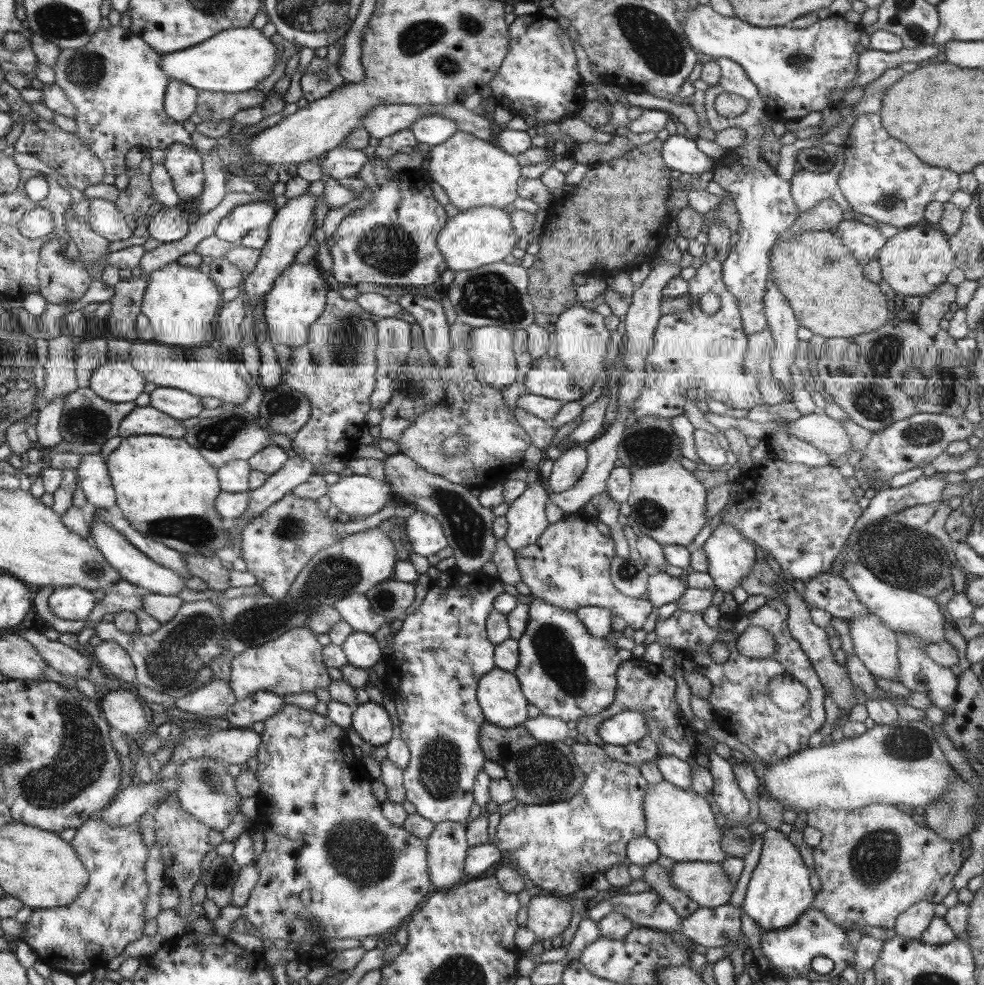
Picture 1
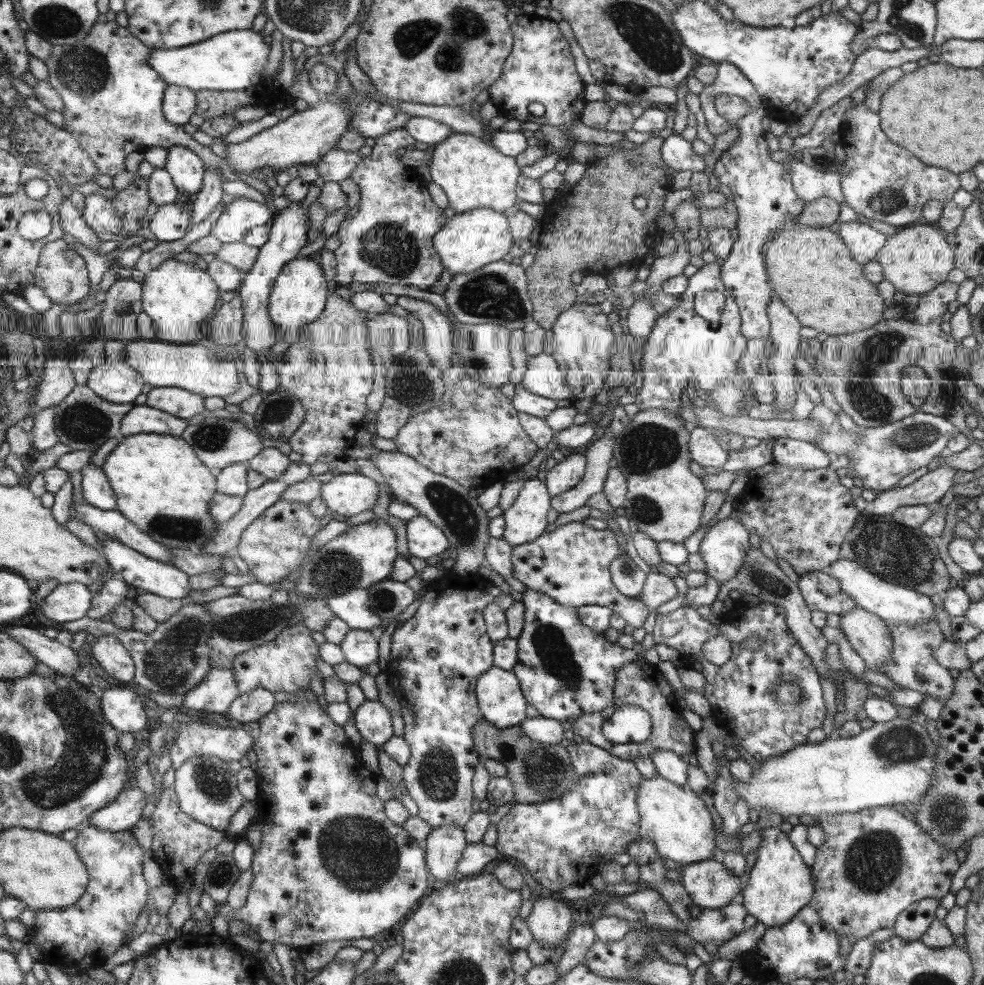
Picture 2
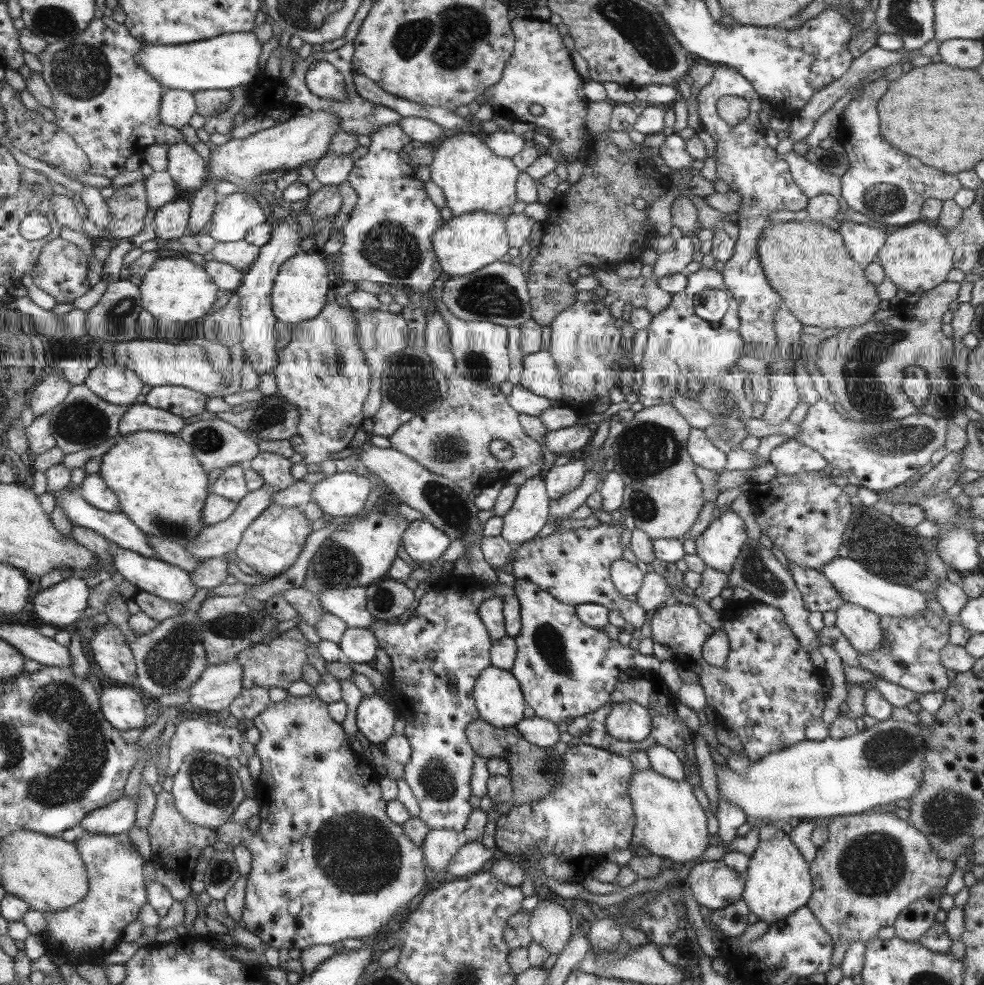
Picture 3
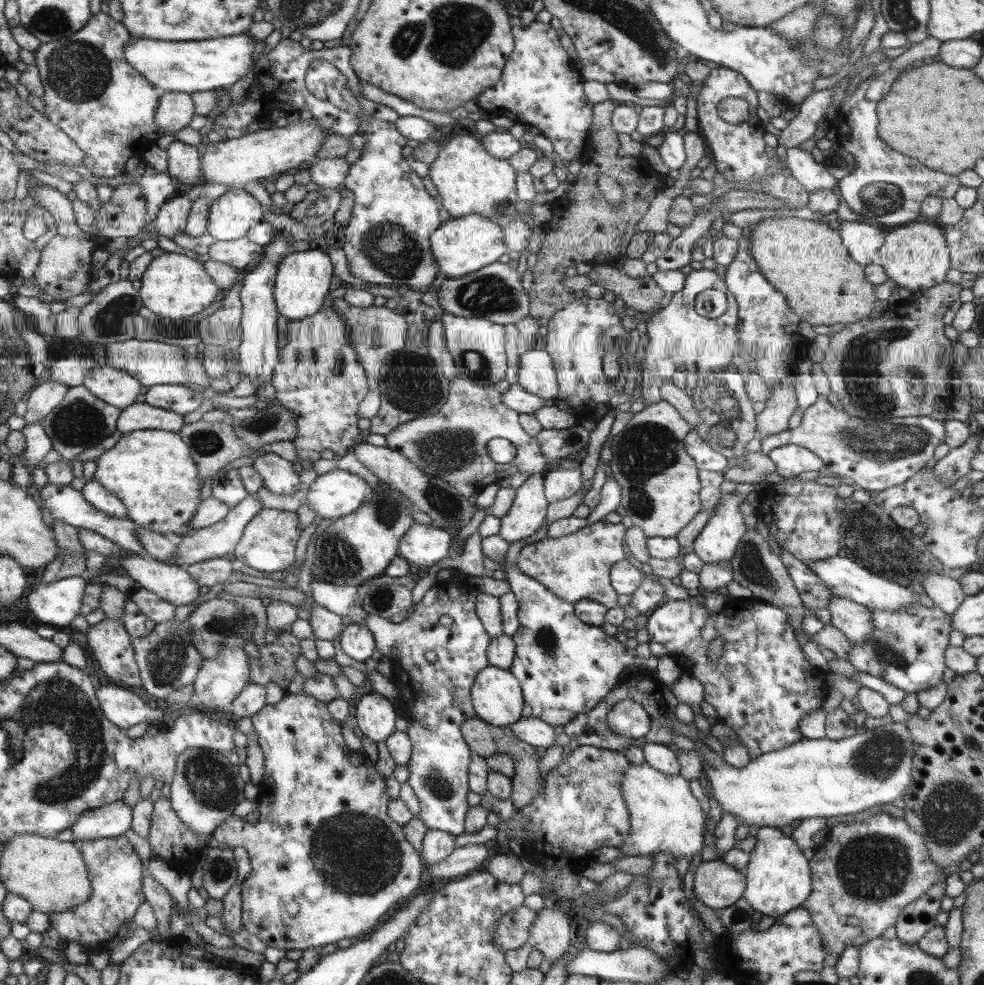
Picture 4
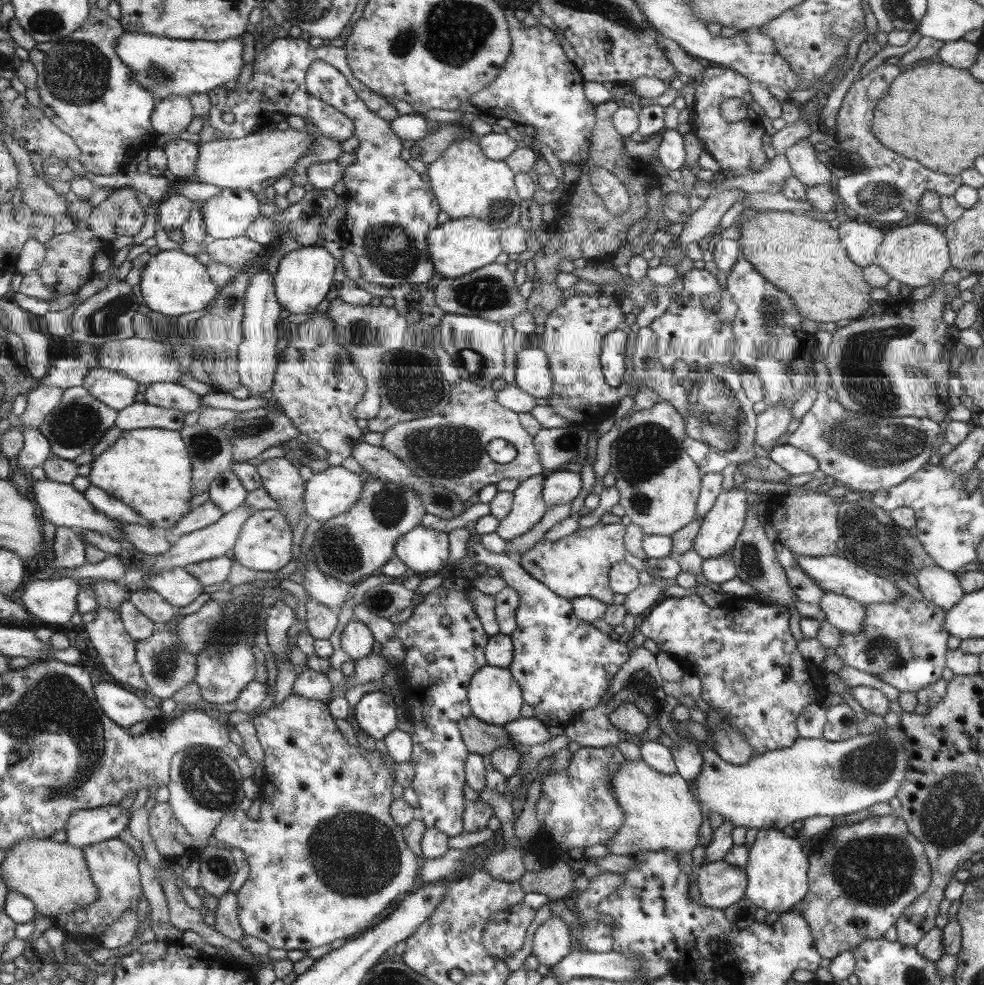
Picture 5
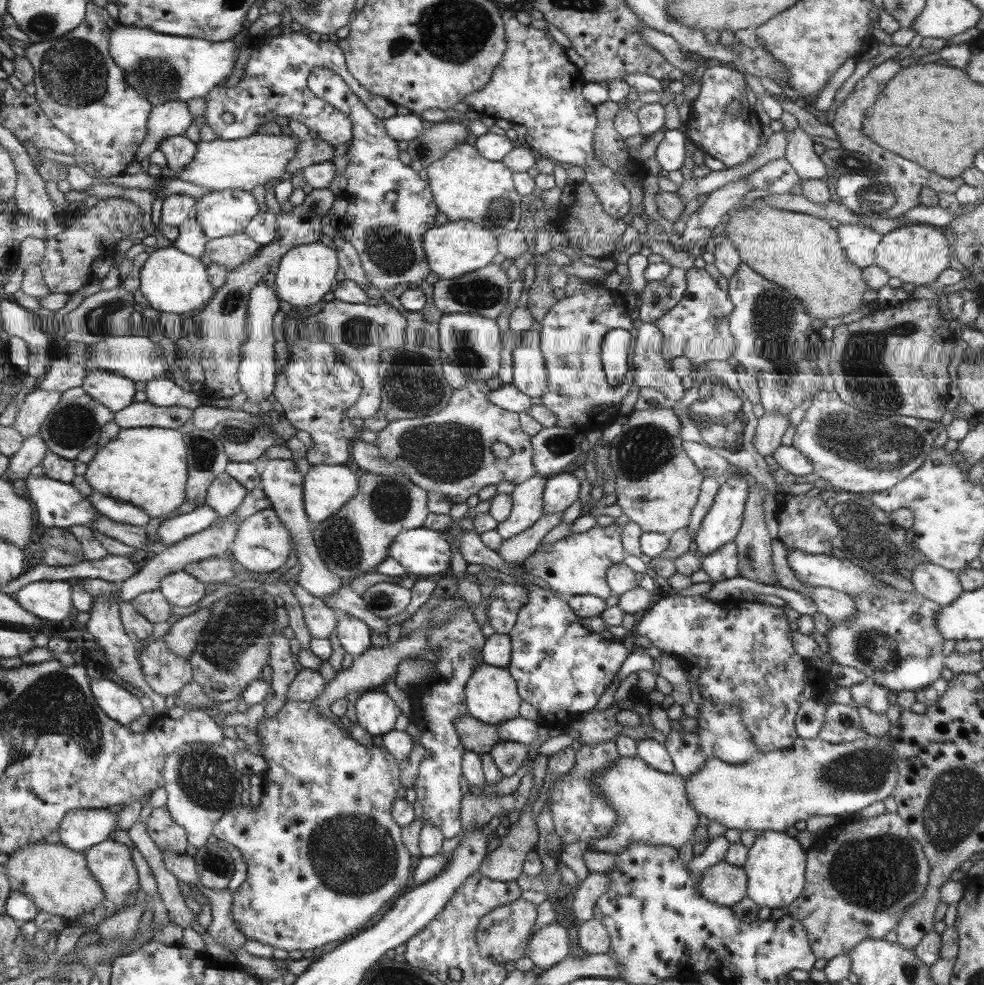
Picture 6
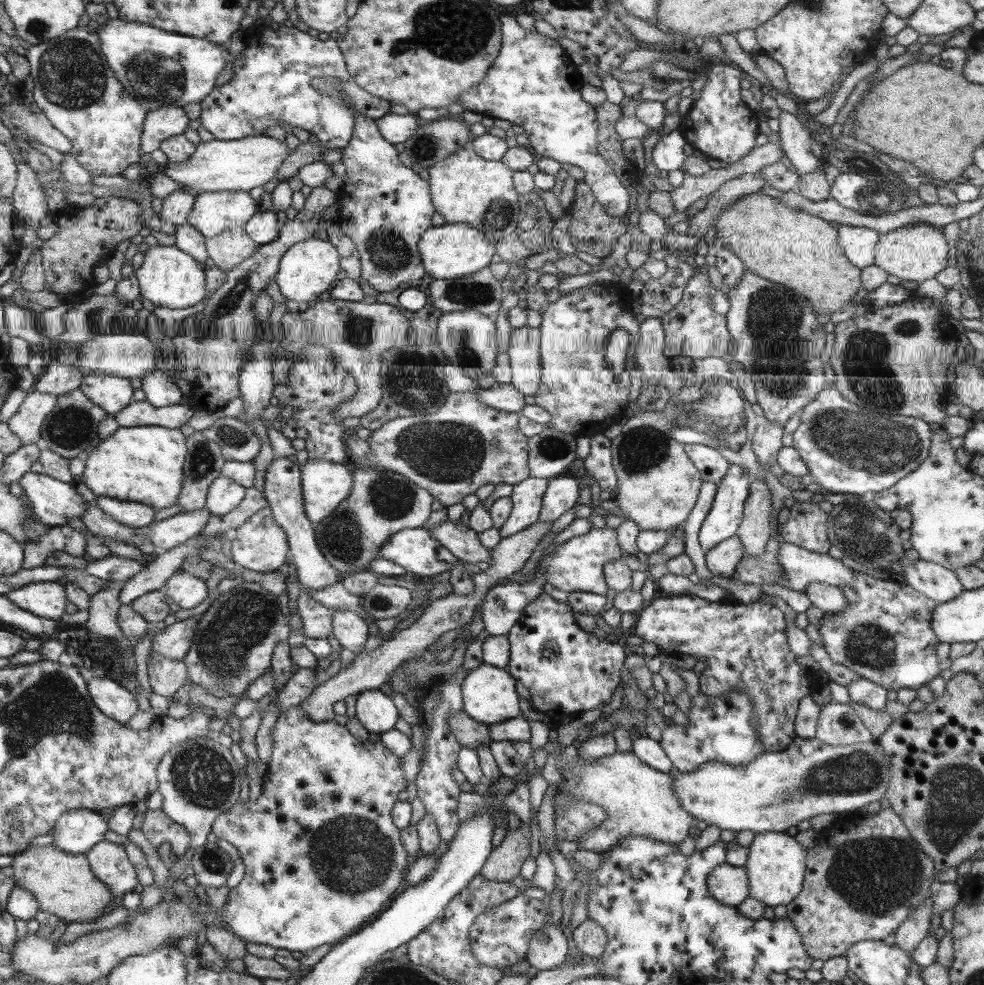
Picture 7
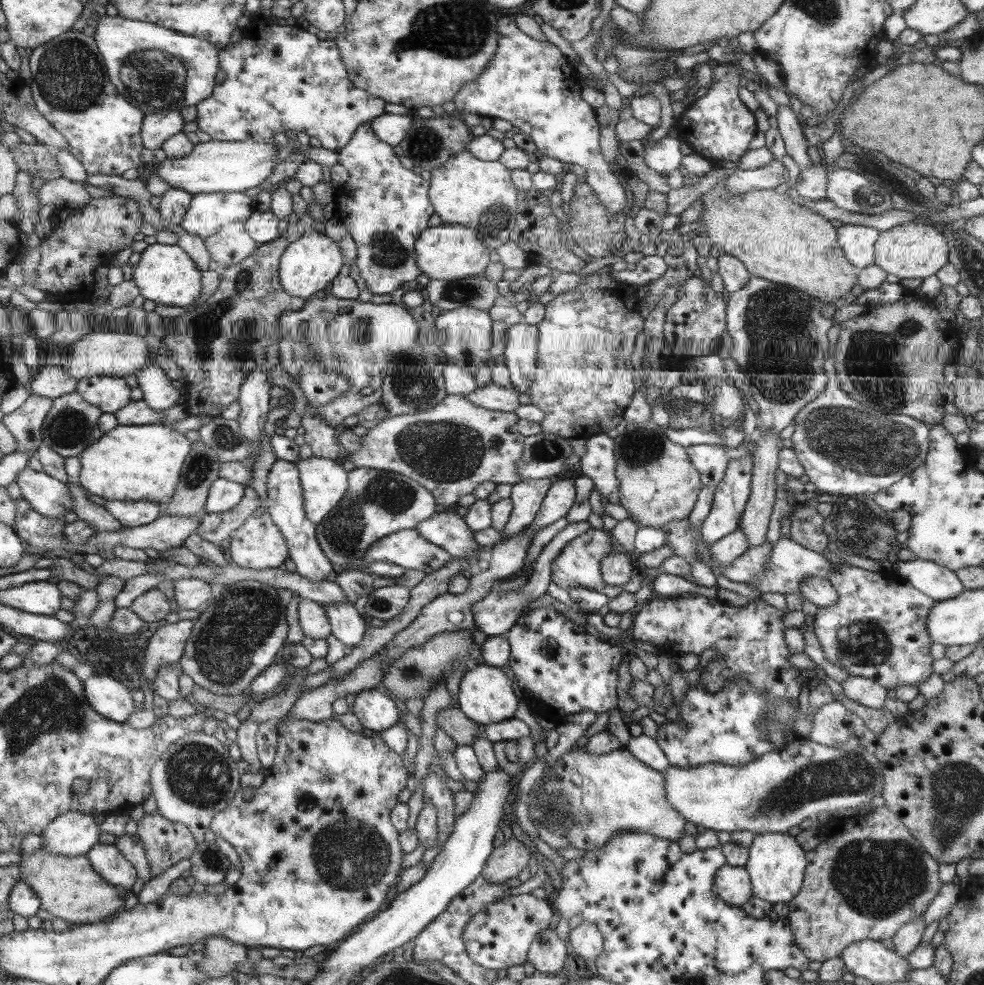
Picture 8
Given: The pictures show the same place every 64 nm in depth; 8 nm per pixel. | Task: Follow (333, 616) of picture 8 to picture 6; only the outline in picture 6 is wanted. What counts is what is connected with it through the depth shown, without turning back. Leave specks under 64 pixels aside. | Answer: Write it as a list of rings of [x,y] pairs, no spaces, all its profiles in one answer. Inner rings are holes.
[[[338,613],[334,632],[341,648],[352,657],[363,654],[371,647],[369,628],[354,616]]]

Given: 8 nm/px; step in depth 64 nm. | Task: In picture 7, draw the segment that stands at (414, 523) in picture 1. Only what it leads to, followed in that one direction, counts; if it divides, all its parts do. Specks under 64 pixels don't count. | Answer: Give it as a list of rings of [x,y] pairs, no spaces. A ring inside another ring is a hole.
[[[425,526],[393,533],[378,550],[378,557],[401,566],[413,575],[432,577],[460,563],[430,537]]]

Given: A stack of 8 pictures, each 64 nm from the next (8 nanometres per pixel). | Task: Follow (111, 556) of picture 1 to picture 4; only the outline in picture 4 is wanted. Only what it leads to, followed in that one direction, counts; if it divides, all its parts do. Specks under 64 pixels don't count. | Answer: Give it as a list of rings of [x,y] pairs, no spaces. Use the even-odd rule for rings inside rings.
[[[131,553],[122,559],[127,577],[173,606],[190,604],[199,595],[199,585],[185,567]]]

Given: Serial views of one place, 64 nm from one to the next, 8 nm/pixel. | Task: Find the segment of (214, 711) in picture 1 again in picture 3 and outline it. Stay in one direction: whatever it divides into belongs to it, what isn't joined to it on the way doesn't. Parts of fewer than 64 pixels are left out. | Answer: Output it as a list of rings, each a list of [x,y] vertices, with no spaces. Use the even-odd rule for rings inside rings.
[[[237,658],[217,666],[207,665],[199,678],[189,687],[188,703],[194,707],[226,713],[229,705],[243,693],[241,666]]]

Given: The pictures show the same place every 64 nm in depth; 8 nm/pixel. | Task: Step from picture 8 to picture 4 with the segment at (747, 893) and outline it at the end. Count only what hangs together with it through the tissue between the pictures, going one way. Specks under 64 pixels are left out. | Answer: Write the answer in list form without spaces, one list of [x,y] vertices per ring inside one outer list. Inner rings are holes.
[[[720,859],[701,862],[695,869],[693,894],[709,908],[728,908],[744,895],[747,878]]]

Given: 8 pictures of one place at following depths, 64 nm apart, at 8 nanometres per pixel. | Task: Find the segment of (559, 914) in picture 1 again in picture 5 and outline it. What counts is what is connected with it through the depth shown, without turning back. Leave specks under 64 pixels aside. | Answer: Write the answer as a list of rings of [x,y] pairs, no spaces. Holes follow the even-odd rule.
[[[549,917],[533,933],[531,952],[538,964],[551,968],[567,957],[569,952],[569,930],[559,917]]]

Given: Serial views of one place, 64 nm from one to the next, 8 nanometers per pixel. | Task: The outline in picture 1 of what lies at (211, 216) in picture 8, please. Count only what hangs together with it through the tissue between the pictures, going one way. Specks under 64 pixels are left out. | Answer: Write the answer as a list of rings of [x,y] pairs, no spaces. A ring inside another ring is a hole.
[[[269,201],[239,204],[239,206],[235,206],[235,208],[233,208],[233,210],[229,212],[229,214],[227,214],[219,223],[217,223],[217,226],[214,228],[213,234],[217,238],[219,238],[219,240],[239,245],[240,239],[248,231],[253,230],[257,227],[264,227],[265,225],[268,226],[271,223],[271,220],[276,214],[273,207],[273,203]]]

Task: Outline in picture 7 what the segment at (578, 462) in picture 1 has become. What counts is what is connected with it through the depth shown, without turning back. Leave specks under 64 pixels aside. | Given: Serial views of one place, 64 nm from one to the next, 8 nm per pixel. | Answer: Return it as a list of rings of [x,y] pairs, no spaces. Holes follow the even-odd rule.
[[[561,474],[548,479],[548,488],[544,493],[543,504],[540,506],[538,520],[541,522],[553,522],[563,512],[573,508],[577,502],[577,482],[573,477]]]

